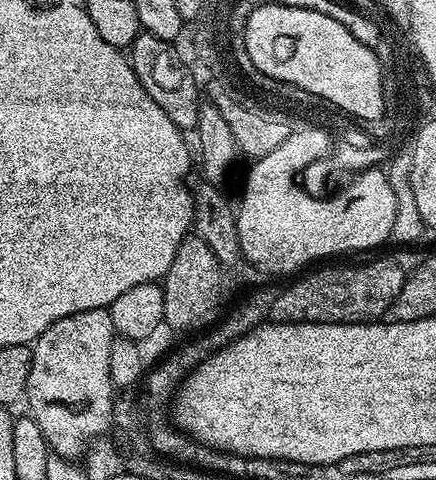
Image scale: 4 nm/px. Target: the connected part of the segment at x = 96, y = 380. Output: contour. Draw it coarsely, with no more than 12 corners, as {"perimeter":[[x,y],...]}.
{"perimeter":[[108,309],[31,346],[23,396],[49,450],[80,459],[113,426]]}

